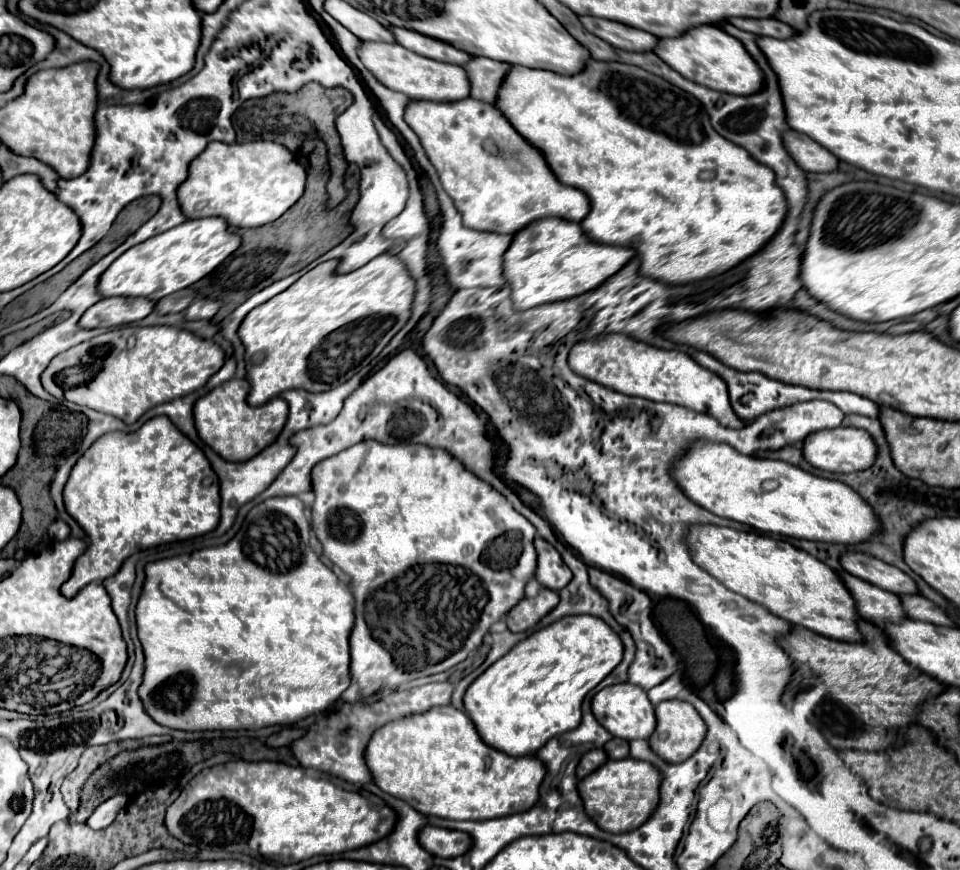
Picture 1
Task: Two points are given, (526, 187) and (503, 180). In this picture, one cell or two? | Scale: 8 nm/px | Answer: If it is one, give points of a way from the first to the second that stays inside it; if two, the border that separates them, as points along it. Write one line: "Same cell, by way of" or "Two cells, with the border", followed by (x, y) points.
Same cell, by way of (515, 182)

